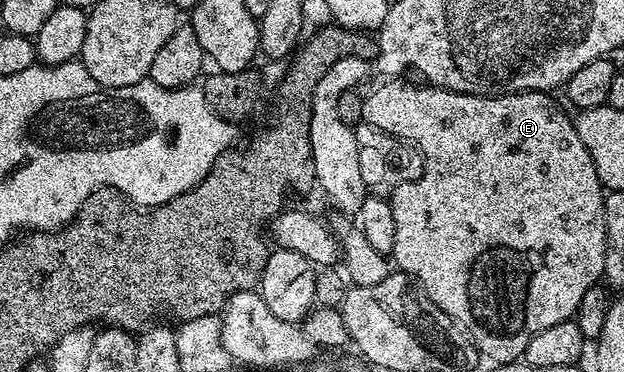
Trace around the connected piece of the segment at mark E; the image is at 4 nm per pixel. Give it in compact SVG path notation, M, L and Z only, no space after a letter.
M387 80L384 86L379 86L367 99L363 102L363 116L362 121L373 128L380 129L381 132L393 134L399 139L403 139L415 148L421 155L422 171L418 177L414 177L408 181L401 183L399 187L391 194L389 201L393 208L393 221L397 224L397 241L393 244L393 262L395 261L400 271L405 274L414 276L423 291L433 300L433 304L437 304L447 313L450 318L454 318L460 326L470 328L472 331L484 330L487 334L515 334L522 328L526 322L531 322L530 329L532 331L544 330L558 322L570 322L575 317L575 313L579 310L581 304L581 296L585 296L587 289L596 285L600 281L603 269L605 268L605 248L607 247L607 226L603 222L603 196L605 187L599 183L597 170L593 164L593 160L589 156L589 152L585 148L585 144L581 144L581 136L577 136L575 131L575 123L567 114L554 102L550 93L541 90L526 90L520 94L462 94L461 92L453 92L447 90L444 86L433 86L430 84L419 84L423 86L414 86L411 82L403 82L407 80Z

